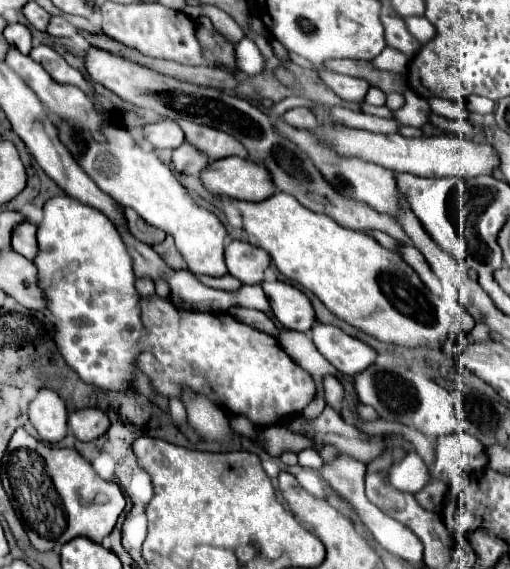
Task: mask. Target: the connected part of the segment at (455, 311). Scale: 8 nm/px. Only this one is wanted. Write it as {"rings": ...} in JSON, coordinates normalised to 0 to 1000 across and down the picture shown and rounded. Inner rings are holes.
{"rings":[[[541,337],[537,344],[514,355],[478,355],[478,351],[451,351],[451,355],[475,376],[478,404],[494,432],[522,439],[533,450],[541,471],[561,489],[616,513],[647,548],[655,548],[663,559],[678,562],[682,569],[714,580],[718,587],[780,608],[851,612],[851,608],[871,608],[886,587],[902,587],[902,580],[929,576],[929,559],[902,534],[875,531],[863,520],[847,517],[827,499],[812,471],[796,464],[780,443],[757,439],[729,415],[714,408],[698,408],[690,401],[675,401],[647,380],[620,376],[596,366],[592,359],[584,359],[584,351],[576,351],[576,344],[561,337]]]}

